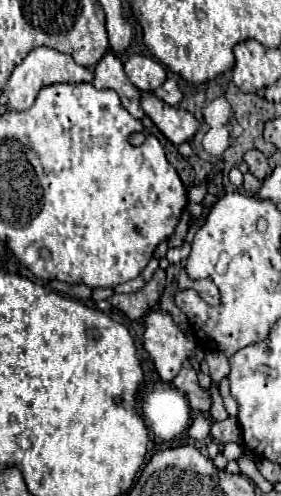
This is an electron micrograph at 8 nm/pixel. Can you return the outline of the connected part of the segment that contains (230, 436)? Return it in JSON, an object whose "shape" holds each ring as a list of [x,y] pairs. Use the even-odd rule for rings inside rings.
{"shape":[[[226,417],[224,421],[212,423],[212,437],[220,443],[228,441],[240,441],[240,423],[236,417]]]}

